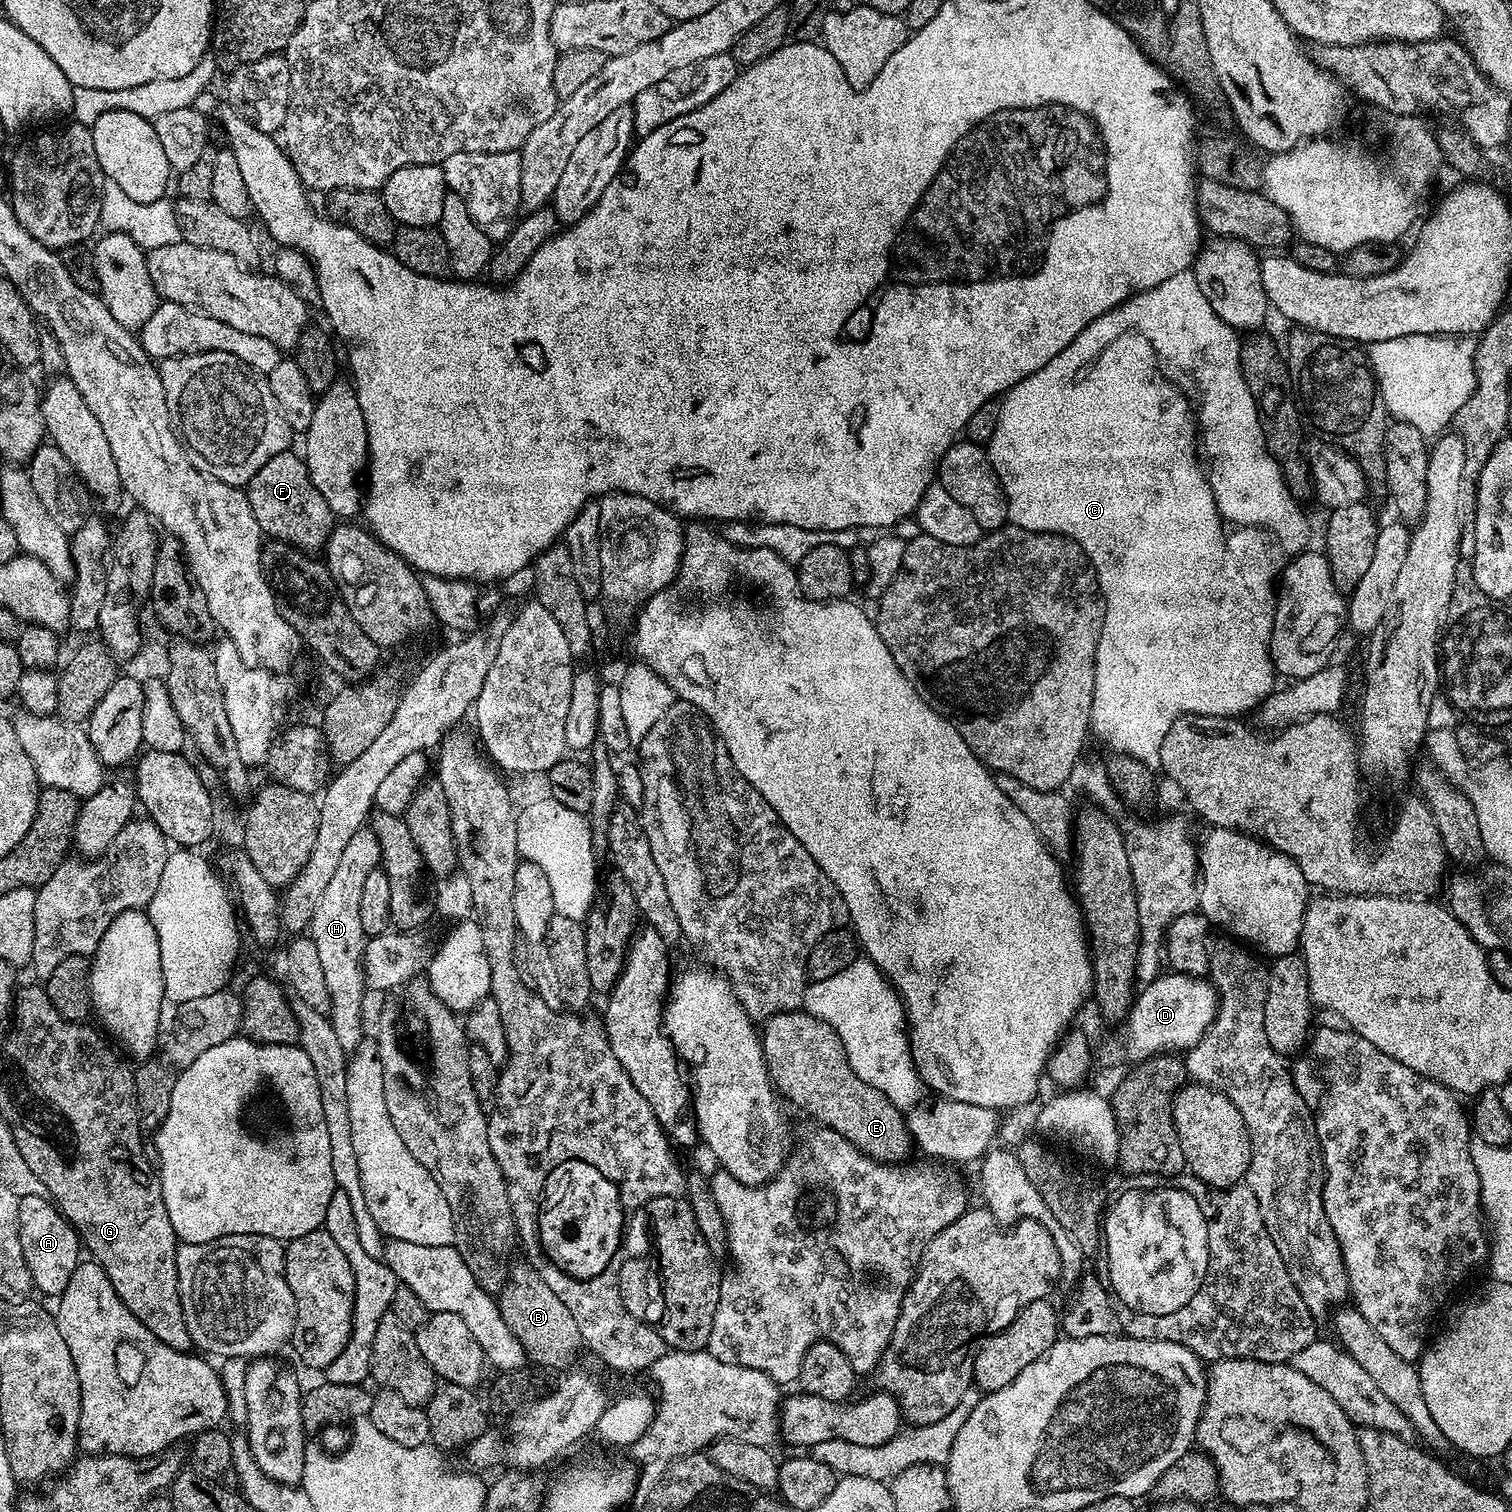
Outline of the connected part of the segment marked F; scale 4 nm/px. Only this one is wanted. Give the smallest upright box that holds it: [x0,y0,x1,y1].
[246,450,334,554]

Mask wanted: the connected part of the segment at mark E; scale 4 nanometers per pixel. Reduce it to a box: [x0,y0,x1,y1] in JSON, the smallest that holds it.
[762,1010,914,1164]

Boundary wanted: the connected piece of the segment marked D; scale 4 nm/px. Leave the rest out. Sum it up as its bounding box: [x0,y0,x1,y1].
[1098,970,1217,1066]

